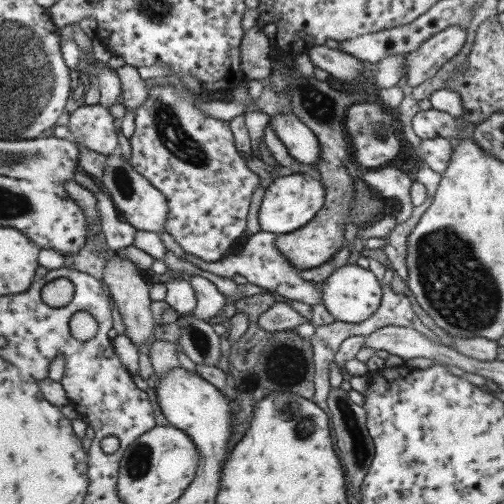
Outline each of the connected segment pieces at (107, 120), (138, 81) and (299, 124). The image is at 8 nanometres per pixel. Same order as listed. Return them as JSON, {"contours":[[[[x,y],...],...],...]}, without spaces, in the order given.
{"contours":[[[[84,105],[71,113],[67,126],[75,143],[106,157],[120,151],[114,120],[106,107]]],[[[124,65],[115,70],[122,83],[122,103],[126,109],[136,112],[148,99],[147,82],[140,77],[134,66]]],[[[279,113],[270,116],[269,122],[280,137],[290,156],[301,166],[315,168],[320,156],[318,137],[293,113]]]]}

